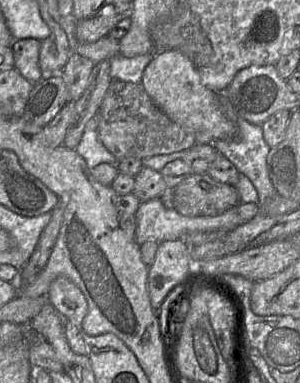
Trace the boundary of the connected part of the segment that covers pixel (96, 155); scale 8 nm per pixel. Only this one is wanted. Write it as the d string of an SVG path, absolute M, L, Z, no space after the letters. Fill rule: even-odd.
M99 114L86 124L82 138L75 151L84 159L89 169L101 163L117 164L116 157L104 146L98 136Z

